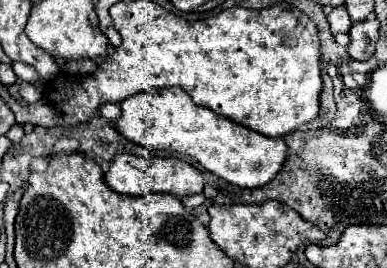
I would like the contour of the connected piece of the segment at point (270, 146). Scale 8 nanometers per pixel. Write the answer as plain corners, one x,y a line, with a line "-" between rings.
157,88
133,94
121,102
121,116
113,122
115,130
145,148
185,152
215,176
241,188
265,186
281,170
287,158
283,138
269,138
251,128
195,106
183,88

